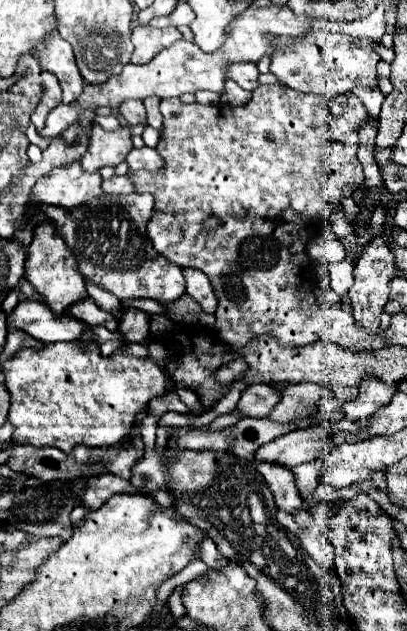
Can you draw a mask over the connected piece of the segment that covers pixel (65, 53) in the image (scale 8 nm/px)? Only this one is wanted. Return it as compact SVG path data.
M53 30L45 40L37 42L35 52L39 56L41 68L59 78L61 88L63 88L63 104L75 102L81 96L85 82L77 70L71 44L65 42L57 34L57 30Z

